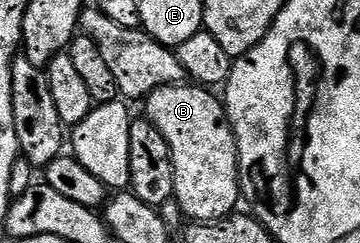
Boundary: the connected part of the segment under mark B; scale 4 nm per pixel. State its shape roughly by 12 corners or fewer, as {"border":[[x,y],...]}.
{"border":[[162,86],[145,117],[165,136],[175,199],[196,223],[241,202],[222,101]]}

